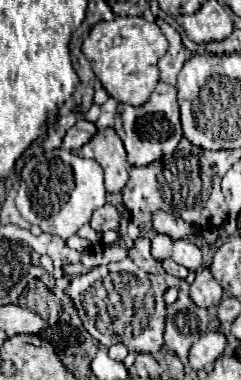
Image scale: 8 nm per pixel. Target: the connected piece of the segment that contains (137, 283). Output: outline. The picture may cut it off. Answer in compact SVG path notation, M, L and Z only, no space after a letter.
M130 257L110 263L108 275L100 279L100 271L92 269L86 275L70 279L66 295L74 303L84 329L102 345L110 347L114 343L124 343L130 351L156 355L162 349L164 335L164 293L166 281L162 275L144 273Z

